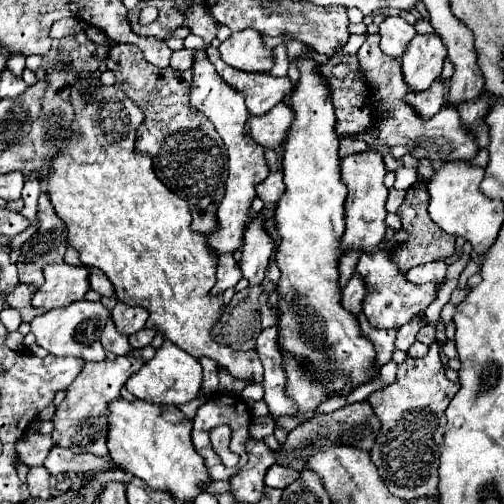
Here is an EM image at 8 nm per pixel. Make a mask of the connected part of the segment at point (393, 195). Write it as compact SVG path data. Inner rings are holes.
M390 189L388 193L388 201L386 201L386 211L396 213L398 207L402 205L402 201L406 199L406 191L398 191L398 189Z

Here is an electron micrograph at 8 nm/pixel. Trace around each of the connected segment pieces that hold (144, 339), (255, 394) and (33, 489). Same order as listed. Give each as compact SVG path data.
M142 329L142 331L134 333L134 335L130 337L130 345L132 345L132 349L144 349L146 345L152 343L152 337L154 337L154 335L156 335L154 329Z
M247 384L247 386L241 392L241 398L248 405L262 400L264 397L264 389L261 384Z
M32 467L28 471L28 489L34 499L50 499L50 473L46 467Z

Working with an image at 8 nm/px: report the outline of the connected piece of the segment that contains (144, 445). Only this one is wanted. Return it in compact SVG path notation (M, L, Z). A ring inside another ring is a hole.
M114 399L108 405L108 453L120 469L140 477L148 487L168 489L178 503L192 501L202 493L200 483L212 479L190 443L190 423L178 407L156 407L140 399Z

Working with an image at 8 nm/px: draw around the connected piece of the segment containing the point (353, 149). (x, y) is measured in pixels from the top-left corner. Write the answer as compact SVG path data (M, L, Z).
M340 137L339 140L339 156L344 159L348 155L354 155L354 153L362 153L366 151L368 145L362 141L362 139L354 139L354 137Z

